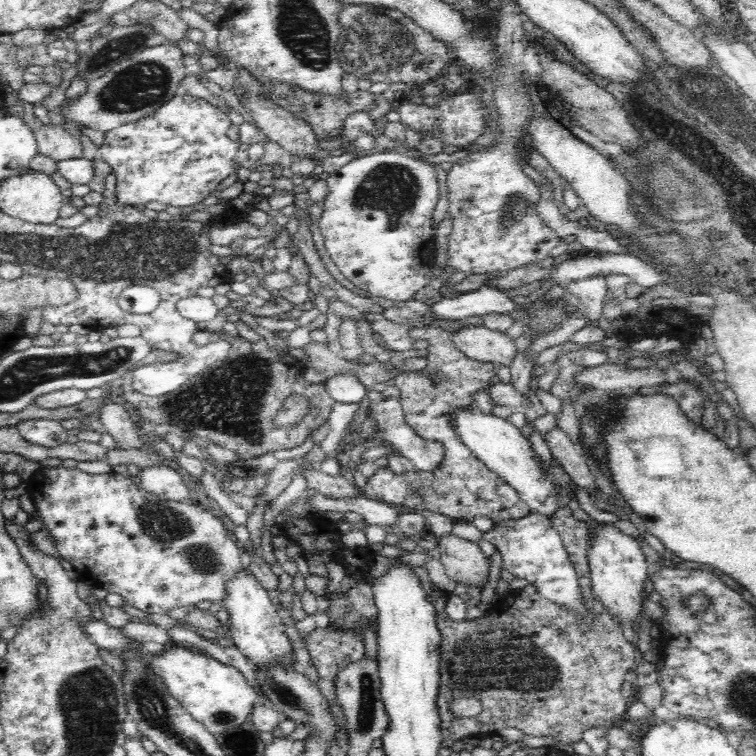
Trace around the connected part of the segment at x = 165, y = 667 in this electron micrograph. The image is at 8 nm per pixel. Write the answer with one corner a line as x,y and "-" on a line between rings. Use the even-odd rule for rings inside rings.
172,645
168,650
159,647
159,653
153,653
153,668
162,675
162,681
168,685
170,693
182,703
191,717
210,734
222,734
235,726
240,726
251,716
251,710
257,702
258,692
240,670
220,663
203,651
190,650
190,646

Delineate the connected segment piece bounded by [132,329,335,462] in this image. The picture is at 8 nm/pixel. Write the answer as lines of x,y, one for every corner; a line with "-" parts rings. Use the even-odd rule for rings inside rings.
198,329
194,332
194,350
178,354
178,358
169,361
171,352
152,350
150,354
135,367
133,372
133,389
145,395
138,409
142,410
146,427
168,423
180,427
183,431
199,436
215,445
238,453
238,460
250,460
275,450
297,450
309,438
313,437
318,428
329,422
335,404
334,398
326,391
325,384
312,384
303,379
303,374
292,364
286,364
288,356
283,356
282,350
272,350
266,340
260,337
255,341
246,340
240,335
227,334
224,329
220,332
209,332
-
291,395
305,396
315,407
315,412
306,420
306,424
299,425
296,429
276,429
274,418
282,408
284,400

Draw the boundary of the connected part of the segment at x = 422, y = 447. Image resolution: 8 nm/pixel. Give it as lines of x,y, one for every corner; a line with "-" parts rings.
385,399
382,402
371,404
368,414
375,415
378,427
377,432
382,433
383,437
381,444
388,445
390,449
393,449
402,457
410,459
418,471
436,472
442,466
442,461
446,457
444,444
438,440
427,440
423,436
419,436
416,430
406,421
405,412
399,400

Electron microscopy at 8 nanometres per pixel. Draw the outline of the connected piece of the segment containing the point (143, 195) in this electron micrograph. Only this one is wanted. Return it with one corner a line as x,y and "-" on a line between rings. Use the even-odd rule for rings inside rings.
179,93
152,114
106,131
96,156
112,168
116,177
115,206
138,208
148,202
160,202
185,210
202,204
208,196
218,195
220,184
235,172
234,157
240,145
229,137
230,126
229,116
208,101

